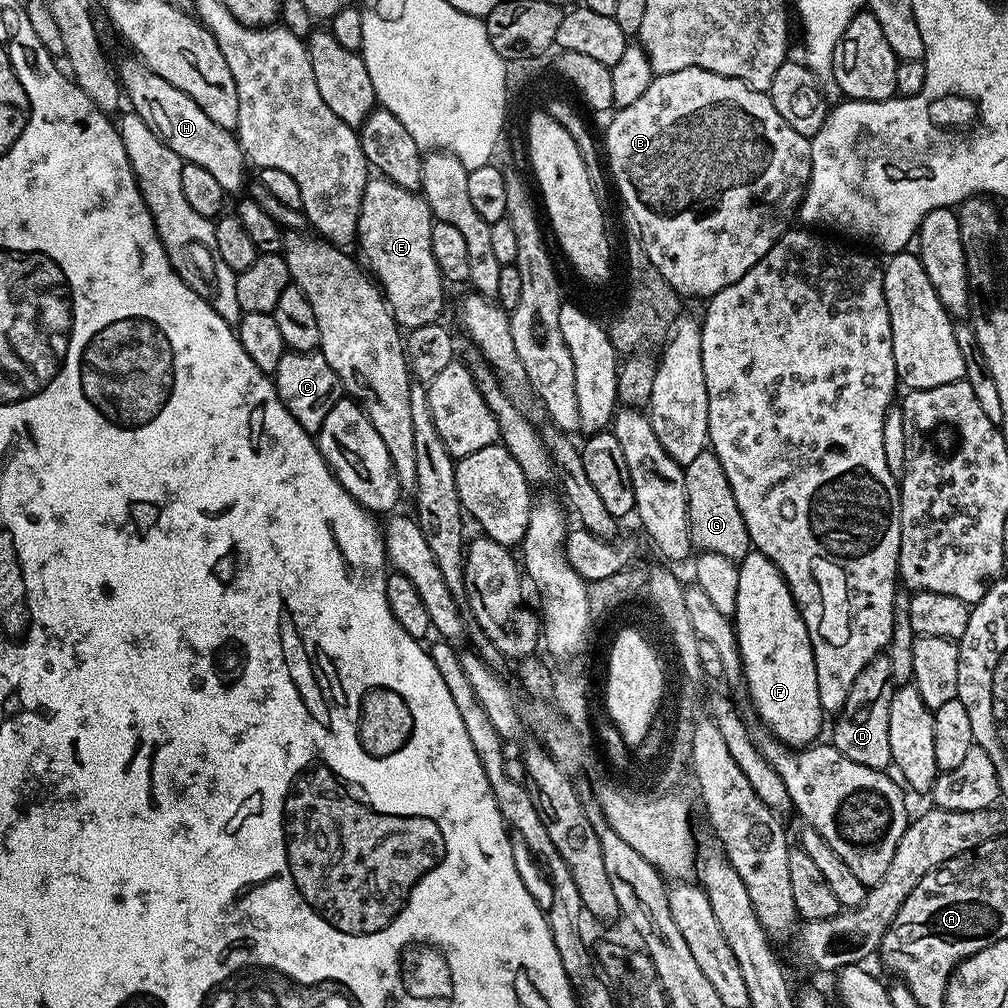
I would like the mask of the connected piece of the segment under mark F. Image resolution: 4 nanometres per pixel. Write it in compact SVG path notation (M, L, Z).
M760 552L748 553L739 561L738 606L734 623L736 641L740 647L740 664L744 667L744 682L748 685L748 700L760 715L759 723L789 748L807 748L821 739L826 713L818 698L818 674L814 666L814 650L810 646L810 634L802 614L790 594L784 575Z

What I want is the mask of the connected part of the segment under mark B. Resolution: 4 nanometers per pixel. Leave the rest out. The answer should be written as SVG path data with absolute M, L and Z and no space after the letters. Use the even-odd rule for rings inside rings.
M674 70L670 74L657 75L650 82L646 94L642 94L642 98L637 98L631 106L619 109L615 115L608 124L608 133L604 140L602 136L607 171L611 179L612 176L616 179L620 196L624 199L633 222L640 227L638 239L643 242L646 254L650 254L650 262L658 266L658 274L662 274L662 278L666 278L666 282L670 282L672 289L680 293L681 297L711 298L718 290L741 280L782 239L784 233L789 231L791 224L788 223L797 219L800 204L804 201L804 192L808 188L812 146L809 137L798 134L798 130L794 130L794 126L790 126L790 122L786 122L786 118L782 118L782 114L774 110L774 102L767 92L759 92L746 82L714 74L710 70Z

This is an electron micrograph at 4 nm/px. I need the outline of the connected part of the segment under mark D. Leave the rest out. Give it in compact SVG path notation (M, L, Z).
M887 655L875 656L854 678L854 686L850 686L850 694L844 703L844 711L839 713L836 729L832 732L830 743L838 749L850 762L858 762L858 766L887 769L892 764L890 754L890 698L894 691L894 681L890 674L890 662Z

